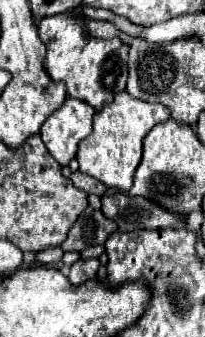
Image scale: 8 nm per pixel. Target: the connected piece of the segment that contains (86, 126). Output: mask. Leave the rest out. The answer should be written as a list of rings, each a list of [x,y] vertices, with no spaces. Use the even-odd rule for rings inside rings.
[[[66,99],[60,109],[56,109],[42,125],[40,137],[50,151],[50,155],[66,167],[74,155],[78,143],[90,133],[94,111],[78,99]]]

